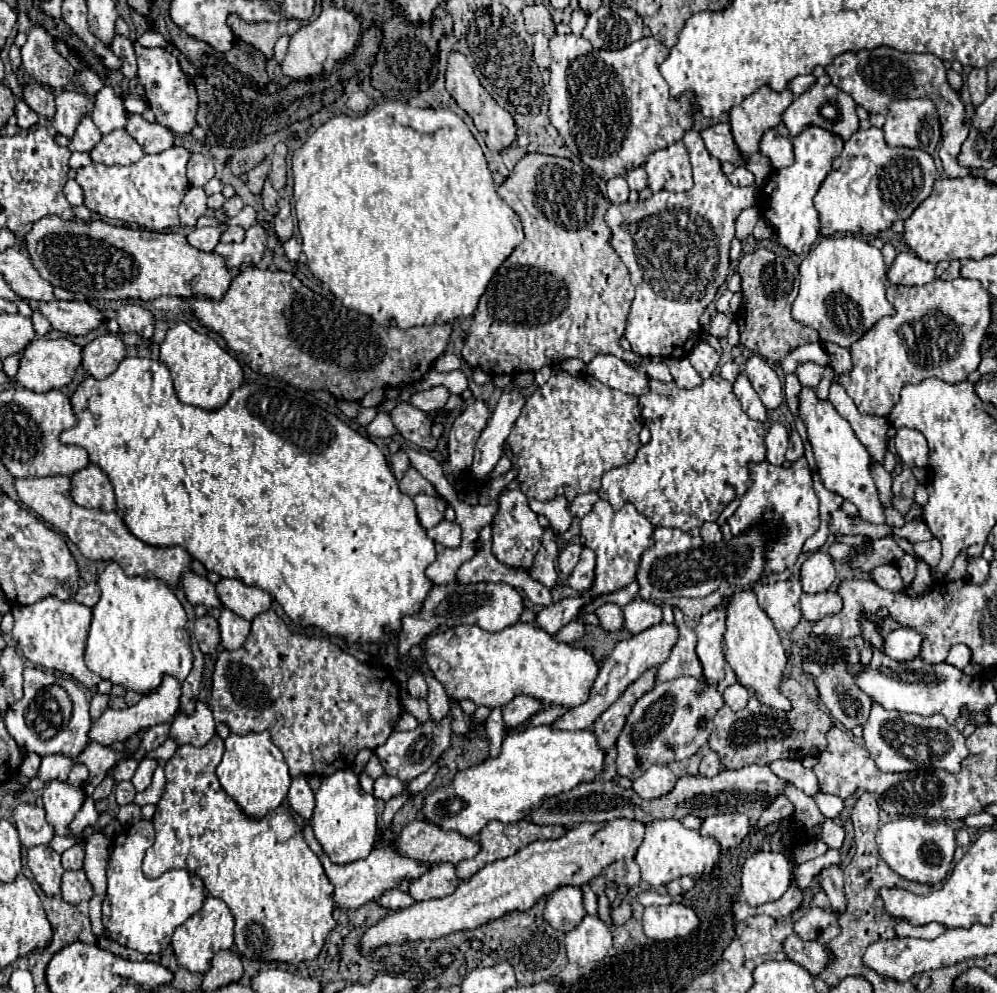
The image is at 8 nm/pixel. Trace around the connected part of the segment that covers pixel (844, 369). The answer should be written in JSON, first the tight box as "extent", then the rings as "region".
{"extent":[825,344,851,374],"region":[[[825,344],[829,356],[831,356],[831,366],[837,374],[847,374],[851,372],[851,356],[849,356],[849,350],[841,348],[841,346],[835,346],[835,344]]]}

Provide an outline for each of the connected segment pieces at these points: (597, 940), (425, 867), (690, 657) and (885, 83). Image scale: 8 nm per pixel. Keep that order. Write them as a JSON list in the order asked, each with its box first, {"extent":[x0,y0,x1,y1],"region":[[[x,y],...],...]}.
[{"extent":[565,916,613,966],"region":[[[585,916],[571,932],[565,936],[565,950],[569,962],[577,966],[587,966],[605,958],[611,948],[613,936],[605,922],[597,916]]]},{"extent":[303,794,431,908],"region":[[[399,794],[395,798],[391,798],[387,804],[385,804],[385,812],[381,814],[379,822],[377,822],[377,834],[383,838],[383,844],[377,844],[371,854],[365,858],[365,860],[359,860],[359,862],[351,862],[351,864],[333,864],[327,854],[321,850],[319,842],[315,840],[313,836],[313,828],[309,826],[309,822],[305,822],[303,826],[303,836],[305,836],[305,842],[307,846],[319,856],[323,868],[325,868],[325,874],[327,878],[333,882],[335,886],[335,902],[341,906],[341,908],[359,908],[363,906],[365,902],[371,902],[371,900],[377,900],[381,894],[385,894],[387,890],[393,890],[397,888],[403,880],[407,882],[413,882],[417,878],[421,878],[423,874],[427,874],[431,870],[431,864],[429,862],[419,862],[419,860],[413,860],[413,858],[407,858],[403,854],[399,854],[399,850],[395,848],[395,838],[393,836],[387,836],[387,832],[391,830],[391,822],[393,822],[393,816],[395,812],[405,804],[407,796],[405,794]]]},{"extent":[657,608,703,682],"region":[[[673,608],[675,612],[675,622],[679,624],[679,642],[671,650],[669,660],[659,666],[657,670],[657,682],[667,682],[679,676],[695,676],[703,680],[703,666],[695,654],[695,644],[697,644],[697,634],[695,630],[685,622],[685,614],[679,608]]]},{"extent":[827,46,973,178],"region":[[[887,46],[875,50],[861,50],[861,52],[847,52],[841,54],[829,64],[827,74],[831,76],[831,84],[839,90],[853,96],[857,104],[861,104],[869,114],[887,114],[887,106],[893,100],[903,98],[929,98],[939,112],[941,124],[941,148],[939,158],[943,162],[943,170],[951,178],[963,178],[973,174],[973,170],[961,168],[957,164],[957,156],[961,152],[961,144],[967,138],[969,126],[965,122],[965,106],[959,94],[947,82],[947,70],[943,62],[933,54],[905,54]]]}]

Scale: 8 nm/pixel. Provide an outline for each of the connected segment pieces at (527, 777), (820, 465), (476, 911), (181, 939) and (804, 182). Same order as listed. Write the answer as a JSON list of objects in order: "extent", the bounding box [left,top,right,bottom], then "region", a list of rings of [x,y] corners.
[{"extent":[421,724,605,838],"region":[[[549,724],[533,726],[505,736],[501,754],[487,758],[465,772],[459,772],[447,788],[427,796],[421,818],[435,822],[445,830],[459,830],[473,838],[489,820],[503,824],[519,822],[537,810],[547,798],[567,792],[581,782],[593,782],[603,774],[605,750],[599,746],[591,728],[555,730]]]},{"extent":[799,388,885,524],"region":[[[801,388],[799,396],[799,416],[807,426],[807,434],[809,434],[809,442],[815,454],[815,462],[817,462],[817,472],[821,476],[821,482],[827,490],[841,494],[845,500],[853,502],[859,508],[859,516],[871,524],[885,524],[885,514],[879,502],[879,494],[877,488],[873,484],[873,478],[869,474],[869,462],[871,456],[865,450],[865,446],[857,440],[851,424],[839,416],[839,412],[831,406],[829,400],[821,400],[817,398],[817,390],[815,388]]]},{"extent":[361,818,643,954],"region":[[[617,818],[611,822],[581,822],[557,840],[537,840],[509,858],[487,864],[475,874],[475,878],[461,882],[451,896],[417,902],[405,910],[393,910],[361,938],[363,954],[383,944],[433,940],[457,930],[471,930],[513,910],[529,910],[539,898],[551,894],[559,886],[581,886],[599,876],[609,864],[633,858],[643,836],[643,822]]]},{"extent":[173,896,233,974],"region":[[[207,896],[201,910],[197,914],[193,914],[187,922],[183,922],[175,934],[173,934],[173,952],[177,958],[177,964],[191,970],[191,972],[201,972],[205,974],[211,968],[211,958],[213,954],[217,954],[219,950],[231,950],[233,948],[233,914],[227,908],[227,904],[219,898]]]},{"extent":[759,126,843,254],"region":[[[809,126],[799,136],[791,138],[791,142],[795,146],[795,164],[771,174],[769,182],[761,190],[759,210],[761,216],[775,228],[779,246],[795,254],[805,254],[819,236],[819,214],[813,206],[813,196],[817,194],[823,178],[831,172],[833,158],[841,156],[843,140],[829,130]]]}]

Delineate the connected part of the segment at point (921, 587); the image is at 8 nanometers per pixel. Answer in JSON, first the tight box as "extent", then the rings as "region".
{"extent":[905,558,933,596],"region":[[[919,558],[917,560],[917,576],[915,576],[915,586],[911,586],[911,590],[905,590],[907,596],[917,596],[917,594],[925,594],[927,590],[931,590],[933,586],[933,578],[931,578],[931,566]]]}

